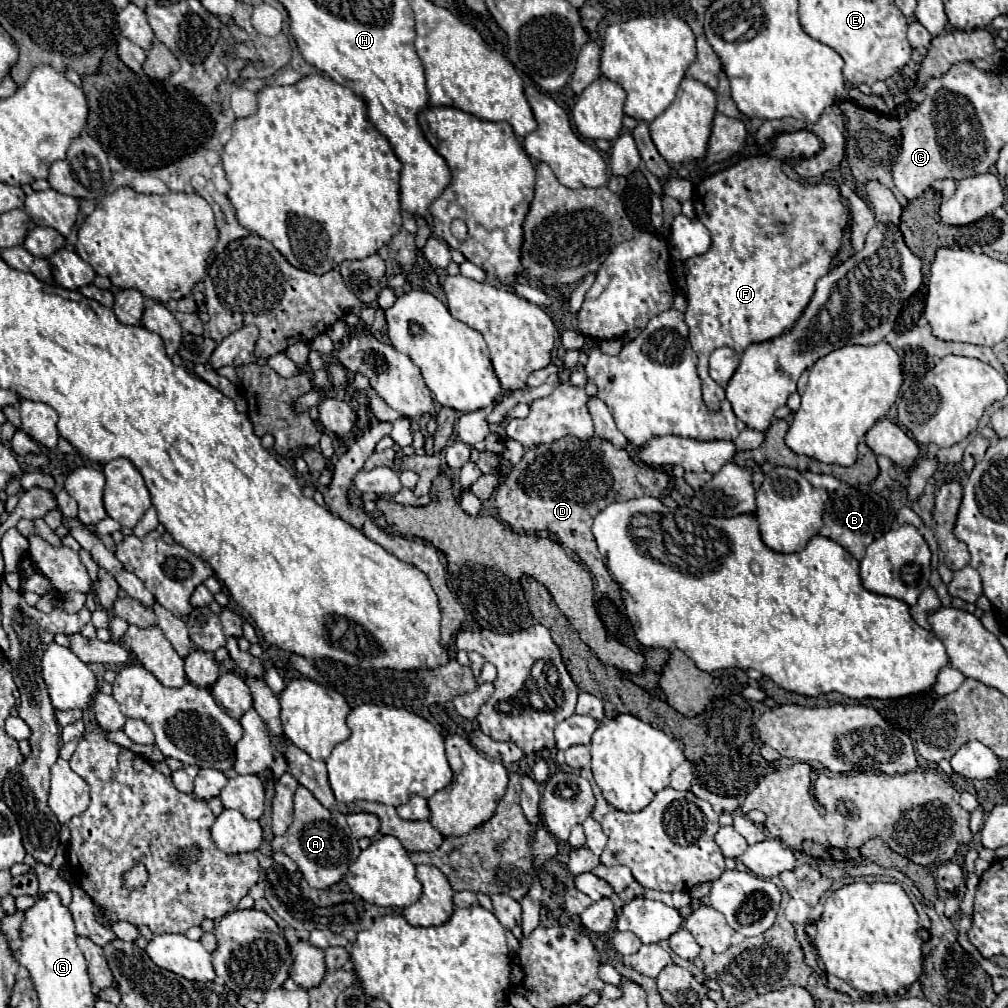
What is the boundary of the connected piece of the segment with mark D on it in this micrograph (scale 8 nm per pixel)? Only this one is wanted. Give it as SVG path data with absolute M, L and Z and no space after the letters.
M564 437L550 445L538 445L538 447L530 449L528 455L524 455L522 461L508 475L502 475L500 487L496 489L496 507L498 507L500 519L506 521L515 532L522 532L522 530L536 532L542 531L542 529L552 531L558 537L562 547L576 553L580 557L580 561L588 565L598 591L602 591L616 605L624 605L620 587L610 577L610 573L596 549L596 541L590 531L592 519L596 517L596 513L600 513L600 509L606 509L612 501L628 501L632 497L640 497L640 495L660 497L666 491L668 483L670 483L670 477L664 471L658 471L658 469L652 469L646 465L636 465L624 449L614 447L606 439L588 439L582 445L582 441L578 441L576 437Z

